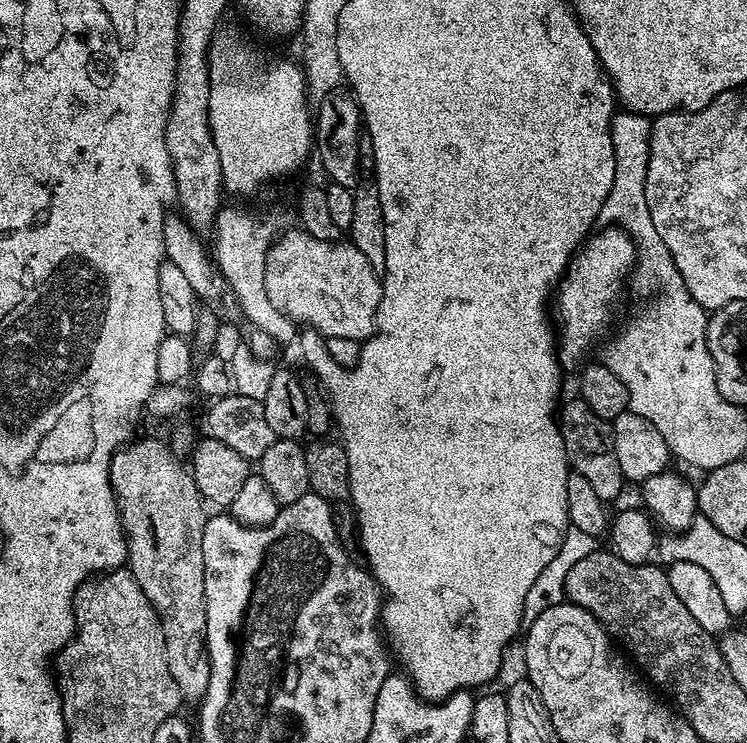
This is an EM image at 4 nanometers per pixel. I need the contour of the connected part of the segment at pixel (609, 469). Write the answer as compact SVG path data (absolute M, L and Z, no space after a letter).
M573 398L565 408L563 405L559 409L558 423L571 471L586 478L600 500L612 502L625 488L626 481L622 466L618 466L618 454L614 454L609 425L579 398Z

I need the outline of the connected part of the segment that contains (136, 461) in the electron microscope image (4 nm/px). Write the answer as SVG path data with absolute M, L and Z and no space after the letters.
M136 440L125 443L117 448L116 453L112 455L112 467L110 475L112 477L112 493L116 496L116 508L120 511L120 524L124 527L124 534L128 541L128 559L126 568L132 572L132 576L137 580L138 586L142 588L143 594L153 604L153 608L160 618L161 628L165 634L166 660L169 662L170 674L174 678L174 682L178 682L181 697L188 696L193 702L199 701L204 695L206 686L208 685L208 669L202 663L206 656L206 645L204 643L204 635L206 634L206 594L204 593L204 559L202 558L202 534L204 527L208 521L209 513L204 512L206 509L205 501L202 499L198 486L192 481L191 471L187 467L184 468L175 460L173 449L167 443L164 444L160 440Z

